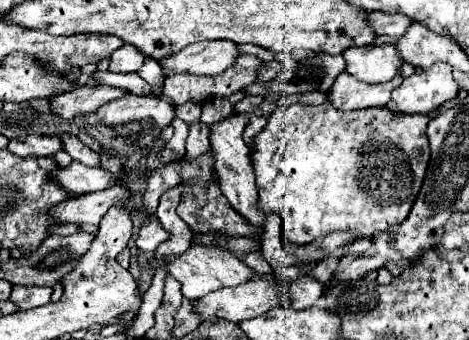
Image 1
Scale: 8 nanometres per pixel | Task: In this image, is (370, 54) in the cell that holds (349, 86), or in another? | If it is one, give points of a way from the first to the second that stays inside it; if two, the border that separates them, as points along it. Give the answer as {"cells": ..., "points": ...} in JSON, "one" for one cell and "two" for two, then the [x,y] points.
{"cells":"two","points":[[345,70],[359,81],[370,84],[391,81],[393,77],[399,74]]}

